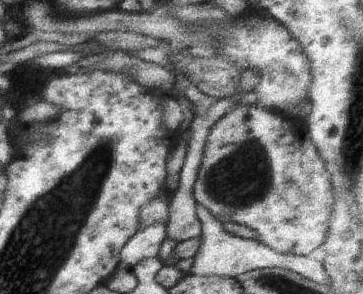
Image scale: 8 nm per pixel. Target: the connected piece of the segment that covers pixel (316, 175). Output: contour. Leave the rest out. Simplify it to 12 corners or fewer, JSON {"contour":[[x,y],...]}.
{"contour":[[239,103],[194,201],[277,253],[327,237],[330,175],[305,122]]}

